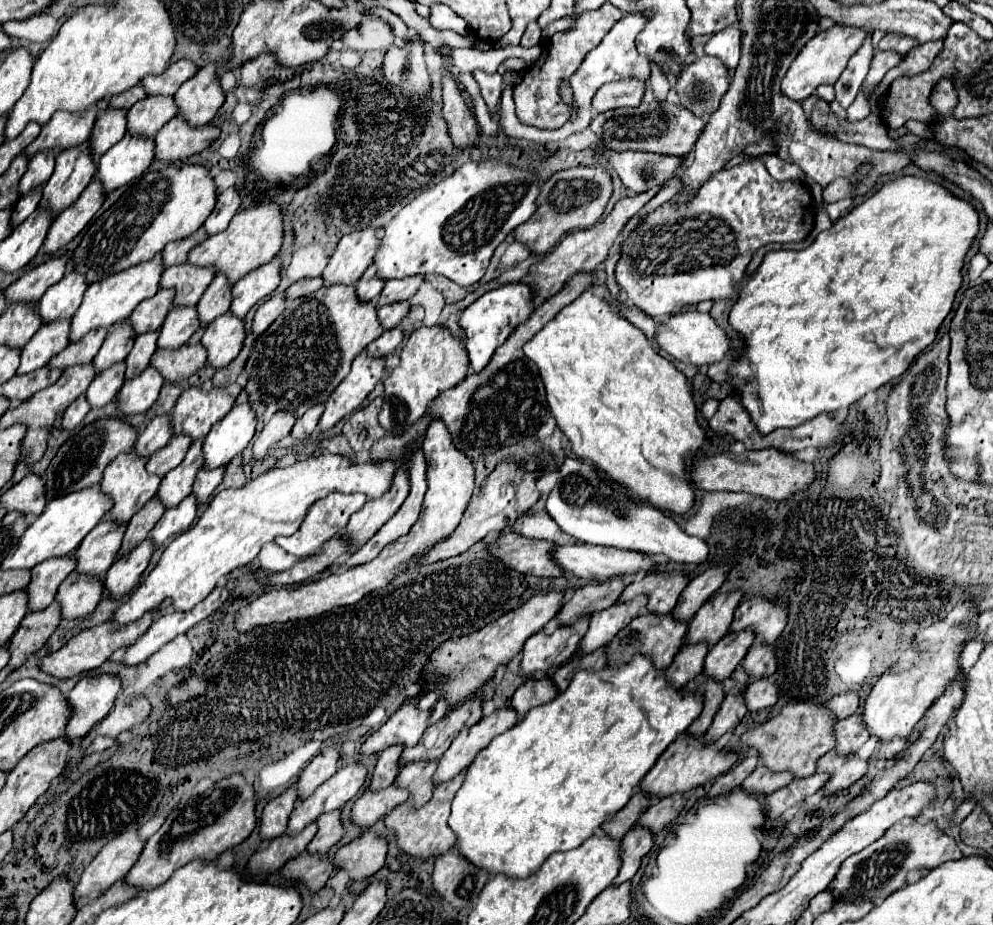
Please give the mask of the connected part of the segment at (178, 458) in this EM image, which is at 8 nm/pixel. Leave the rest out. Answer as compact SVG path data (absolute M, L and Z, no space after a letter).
M183 435L181 437L173 437L165 447L161 447L159 451L155 451L151 455L151 459L147 463L147 471L155 473L159 477L167 475L171 469L175 469L183 461L189 445L191 445L189 437L183 437Z

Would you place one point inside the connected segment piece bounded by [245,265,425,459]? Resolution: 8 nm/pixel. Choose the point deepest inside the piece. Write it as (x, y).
(306, 353)

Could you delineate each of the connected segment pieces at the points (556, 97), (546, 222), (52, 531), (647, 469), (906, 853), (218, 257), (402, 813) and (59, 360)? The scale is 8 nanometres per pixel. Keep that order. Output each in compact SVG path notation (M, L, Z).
M607 1L601 9L583 13L571 31L557 33L545 43L541 57L523 73L520 83L513 87L513 101L517 107L517 117L525 125L533 125L539 129L559 129L571 119L573 107L565 103L563 97L559 95L559 85L569 81L569 77L585 61L587 53L601 43L601 39L611 31L611 27L619 21L621 15L623 13L617 7L611 7L611 3Z
M603 165L573 167L559 171L549 181L543 183L539 195L539 209L529 221L525 221L521 227L515 229L515 239L527 245L533 253L545 255L569 231L593 227L603 215L611 193L613 193L613 181Z
M99 483L49 501L45 511L27 527L25 535L9 551L9 555L1 563L1 569L31 569L45 559L73 553L85 539L85 535L103 519L103 515L111 511L111 507L113 499L99 489Z
M587 287L571 305L567 305L563 311L559 311L559 315L549 321L525 347L523 347L523 353L527 359L531 359L537 367L539 367L539 375L541 375L541 381L545 385L545 395L547 395L547 403L549 403L549 409L559 425L559 429L569 437L571 441L571 449L573 449L573 455L577 459L583 459L583 461L589 461L589 463L595 463L599 469L605 469L607 477L621 483L631 495L637 495L637 499L641 503L647 503L647 505L653 505L657 509L669 509L677 515L685 515L691 507L693 507L693 501L695 501L695 495L693 495L693 485L687 481L687 469L685 469L685 457L687 455L693 455L697 449L701 449L705 445L705 431L699 427L697 423L697 407L693 403L693 395L691 395L691 389L687 387L687 379L683 373L679 373L675 369L675 365L667 359L663 359L647 341L647 337L643 335L641 329L633 327L625 317L621 317L609 301L597 297L593 293L593 287Z
M913 821L911 825L897 823L887 833L865 847L863 851L847 857L835 877L835 881L827 887L835 899L867 899L867 901L877 901L889 897L893 891L897 891L905 883L905 875L911 869L919 871L929 871L933 867L939 867L945 861L961 859L963 853L957 847L957 841L945 833L939 831L937 821L927 821L919 823Z
M265 203L265 205L257 205L257 207L245 209L245 211L239 211L223 233L207 237L203 243L199 243L191 251L189 263L215 265L217 271L225 273L231 283L237 283L243 275L247 275L255 267L261 267L263 263L271 261L279 253L281 243L283 243L281 207L277 203Z
M461 771L457 777L453 777L451 781L445 781L445 783L439 783L437 789L435 789L435 795L429 803L425 803L423 807L419 809L413 809L411 803L403 803L399 807L395 807L395 811L389 811L385 815L385 823L389 829L395 831L395 837L397 837L397 845L401 851L413 855L413 857L421 857L421 859L427 859L427 857L433 857L435 851L437 855L443 853L443 851L449 851L453 845L455 845L455 833L449 829L447 825L447 819L449 819L449 807L451 807L451 801L457 793L457 789L461 787L465 779L465 771Z
M95 329L89 331L81 341L77 343L69 343L59 355L55 355L49 361L49 367L59 367L59 369L67 369L71 365L81 365L81 363L91 363L93 357L97 355L103 339L107 335L107 329Z

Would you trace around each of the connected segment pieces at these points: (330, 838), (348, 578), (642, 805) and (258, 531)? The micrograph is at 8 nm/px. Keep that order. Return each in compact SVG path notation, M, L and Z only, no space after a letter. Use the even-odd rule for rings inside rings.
M343 807L319 815L319 819L317 819L319 831L313 837L313 841L307 845L307 849L311 853L325 855L343 837L345 831L343 831L343 823L341 823L341 811L343 811Z
M433 421L427 429L425 443L423 443L423 455L427 461L427 493L423 501L421 515L417 523L411 527L411 531L405 537L399 537L395 543L387 545L371 563L347 569L343 573L331 573L329 577L313 579L297 589L269 589L263 595L259 595L253 603L241 607L235 613L235 629L239 633L251 633L255 627L271 625L271 623L287 623L287 621L305 621L317 615L323 615L335 607L345 607L357 603L367 593L385 587L397 573L405 571L405 561L413 555L423 555L433 543L445 539L455 531L459 525L465 507L475 491L475 469L473 463L459 451L455 451L451 443L451 435L443 423Z
M643 791L635 793L635 795L631 797L631 801L629 801L621 811L617 811L611 819L607 819L607 821L601 825L601 831L603 831L605 835L613 837L613 839L623 839L625 831L631 829L631 827L637 823L639 815L641 815L649 805L651 805L651 799L649 799Z
M323 453L319 457L297 461L285 469L271 469L259 475L247 487L219 491L197 523L169 543L157 567L131 591L129 601L123 601L113 613L113 623L127 625L137 621L147 611L159 609L165 599L171 599L171 607L175 611L193 609L217 587L219 579L231 573L235 567L251 563L265 543L279 535L293 535L315 499L327 497L333 491L363 493L369 499L377 499L391 487L393 473L395 465L391 461L383 461L381 465L371 461L351 465L341 455Z

